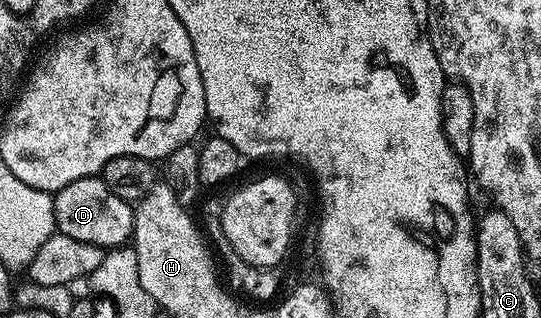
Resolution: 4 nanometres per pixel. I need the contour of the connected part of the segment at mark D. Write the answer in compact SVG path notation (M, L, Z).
M102 176L77 179L54 194L55 228L81 243L93 243L104 251L123 247L132 240L135 214L128 202L117 199L109 187L105 187Z

